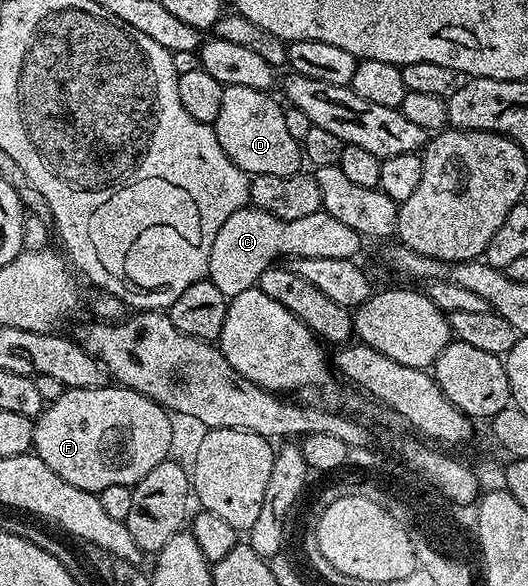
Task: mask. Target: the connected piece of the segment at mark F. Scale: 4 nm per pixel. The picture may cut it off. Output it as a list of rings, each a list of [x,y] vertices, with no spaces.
[[[108,383],[102,389],[64,389],[61,399],[50,402],[38,417],[34,418],[32,446],[39,456],[57,475],[75,487],[98,494],[105,487],[118,485],[134,486],[153,467],[172,456],[171,440],[175,429],[171,426],[172,414],[163,406],[149,399],[144,393],[125,389],[115,383]]]

